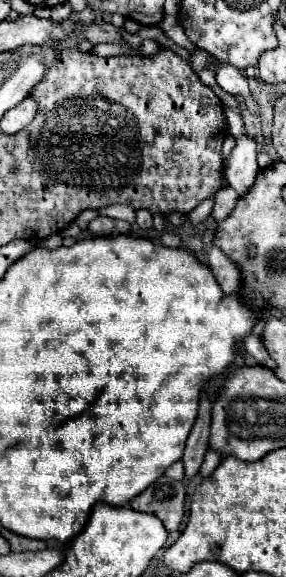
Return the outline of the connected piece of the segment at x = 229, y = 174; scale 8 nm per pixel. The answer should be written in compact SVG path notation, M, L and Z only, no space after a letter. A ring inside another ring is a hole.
M240 137L236 141L234 151L230 153L226 161L226 179L228 185L240 195L254 185L254 177L258 175L258 163L256 163L256 143L250 137Z

